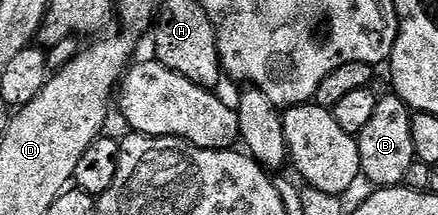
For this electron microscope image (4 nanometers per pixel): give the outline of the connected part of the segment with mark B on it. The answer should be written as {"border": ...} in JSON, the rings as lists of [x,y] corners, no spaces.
{"border":[[[392,92],[386,94],[386,98],[378,97],[371,120],[356,135],[356,140],[364,181],[374,182],[372,185],[377,188],[397,188],[404,183],[407,170],[415,161],[411,136],[413,114],[402,98]]]}

